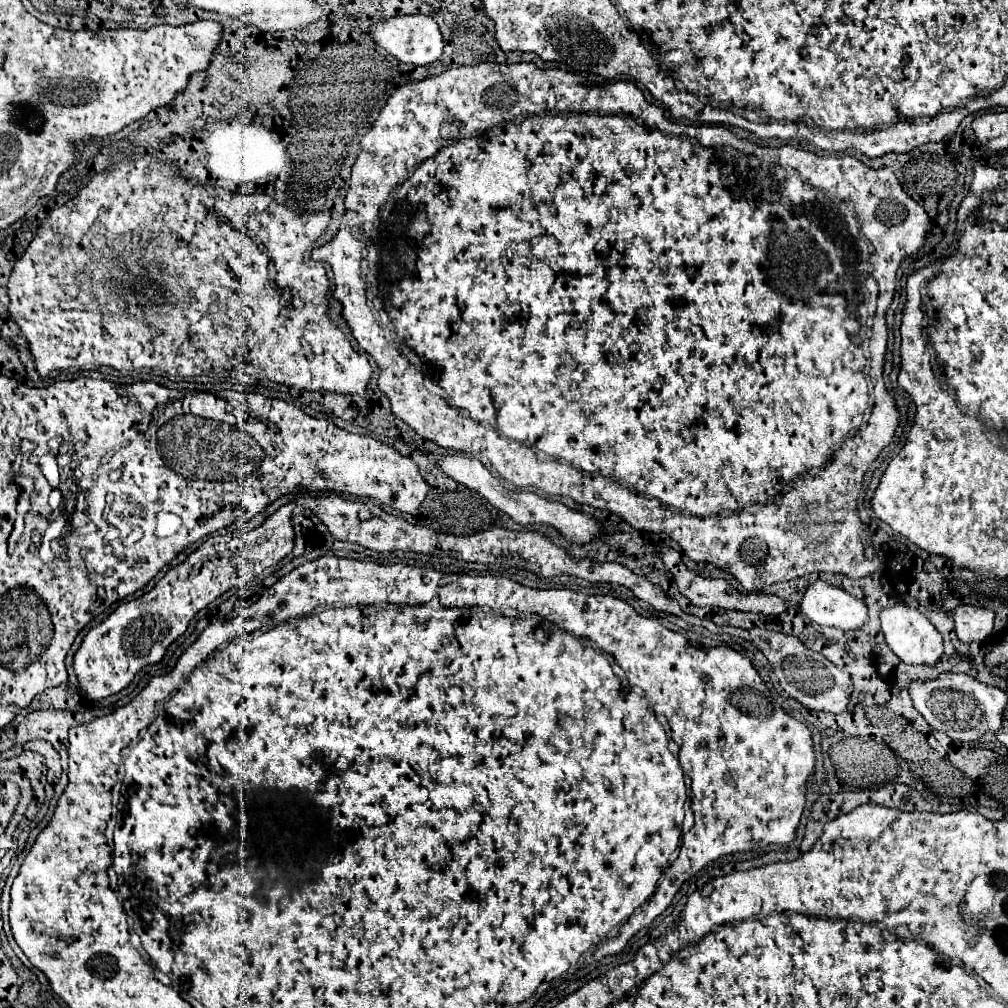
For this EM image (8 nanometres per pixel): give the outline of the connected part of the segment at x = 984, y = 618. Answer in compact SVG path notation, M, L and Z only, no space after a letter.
M960 604L954 608L954 622L956 634L962 642L980 642L990 636L993 630L994 610L972 604Z

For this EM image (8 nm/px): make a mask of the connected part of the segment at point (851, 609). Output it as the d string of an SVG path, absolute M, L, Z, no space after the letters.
M820 578L806 588L798 612L820 626L842 630L856 630L868 620L868 610L862 600Z

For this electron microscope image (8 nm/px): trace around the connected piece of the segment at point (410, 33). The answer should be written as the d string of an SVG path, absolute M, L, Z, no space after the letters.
M404 14L404 16L392 16L388 20L376 22L370 26L368 34L372 40L382 46L388 54L396 56L400 62L408 64L430 64L436 62L442 56L442 34L438 24L430 16L422 14Z

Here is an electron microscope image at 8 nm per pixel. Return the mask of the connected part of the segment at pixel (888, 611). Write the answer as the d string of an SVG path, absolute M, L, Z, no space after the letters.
M904 602L882 608L880 622L882 622L882 632L886 636L886 644L906 664L936 664L940 654L944 652L940 632L930 624L930 620L924 614L920 614L916 608Z

